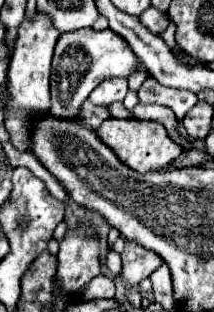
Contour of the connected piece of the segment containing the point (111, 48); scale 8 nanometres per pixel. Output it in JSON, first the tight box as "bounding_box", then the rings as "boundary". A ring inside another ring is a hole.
{"bounding_box":[50,27,138,119],"boundary":[[[92,27],[62,33],[52,59],[52,79],[50,79],[50,91],[52,91],[52,107],[50,113],[54,117],[62,119],[80,119],[78,109],[88,99],[92,89],[96,89],[106,77],[130,77],[138,67],[138,57],[126,45],[126,39],[118,37],[112,29],[94,31]]]}

